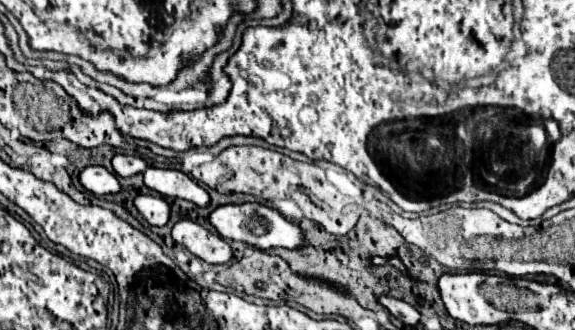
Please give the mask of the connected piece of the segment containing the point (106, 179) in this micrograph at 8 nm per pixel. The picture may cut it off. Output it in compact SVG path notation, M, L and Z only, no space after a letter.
M86 167L80 173L80 181L92 195L110 195L120 193L122 189L118 175L114 175L106 167Z

